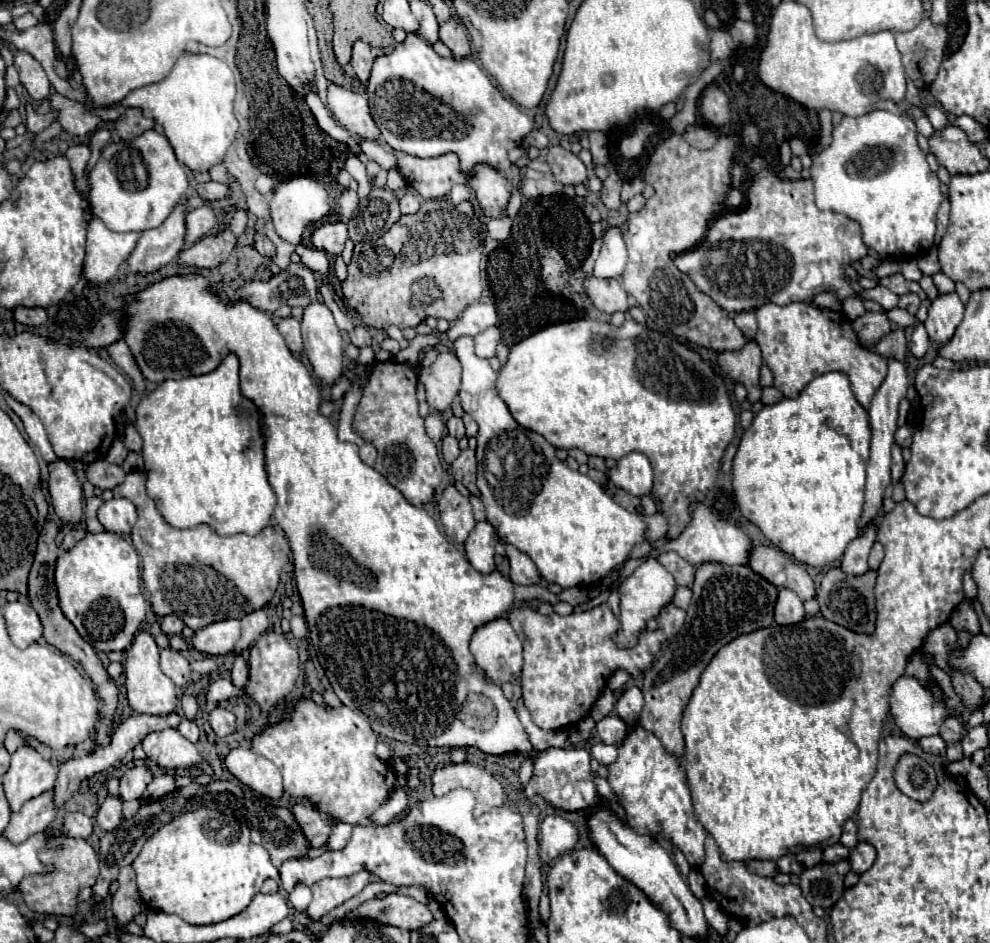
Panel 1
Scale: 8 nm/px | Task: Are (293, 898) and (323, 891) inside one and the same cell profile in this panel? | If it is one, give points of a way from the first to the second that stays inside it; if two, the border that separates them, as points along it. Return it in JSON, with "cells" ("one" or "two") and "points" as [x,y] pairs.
{"cells":"two","points":[[305,913],[305,910],[308,908],[308,905],[311,903],[313,897],[311,888]]}

